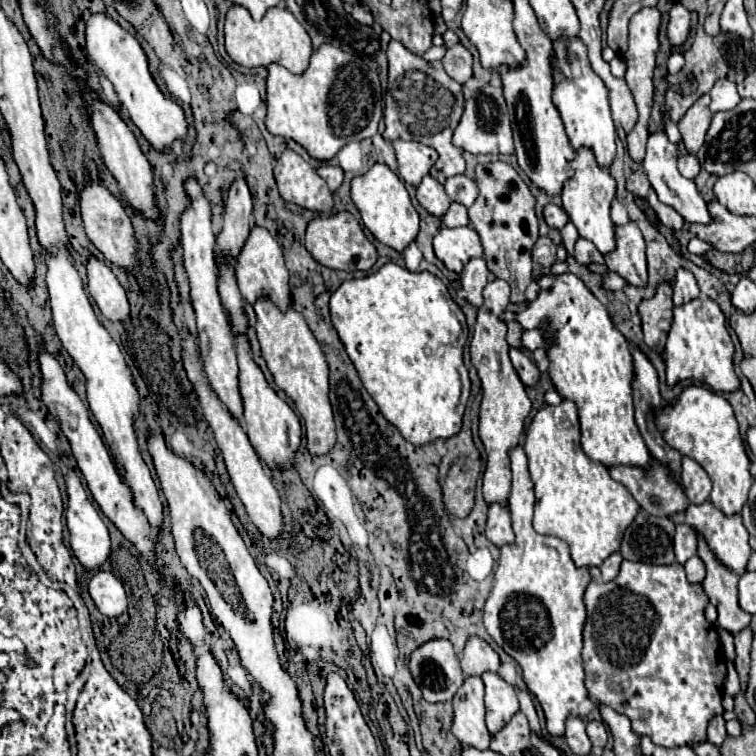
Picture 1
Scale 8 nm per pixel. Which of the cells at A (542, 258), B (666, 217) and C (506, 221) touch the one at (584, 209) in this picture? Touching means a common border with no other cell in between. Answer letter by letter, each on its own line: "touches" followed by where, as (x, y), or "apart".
A: apart
B: apart
C: apart

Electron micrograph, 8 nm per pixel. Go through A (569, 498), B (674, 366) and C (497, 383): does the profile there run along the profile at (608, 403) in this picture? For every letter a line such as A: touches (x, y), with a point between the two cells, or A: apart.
A: touches (579, 436)
B: apart
C: touches (502, 317)

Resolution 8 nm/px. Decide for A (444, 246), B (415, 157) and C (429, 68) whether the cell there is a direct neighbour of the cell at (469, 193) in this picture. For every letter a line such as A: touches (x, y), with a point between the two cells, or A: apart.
A: apart
B: apart
C: touches (453, 176)

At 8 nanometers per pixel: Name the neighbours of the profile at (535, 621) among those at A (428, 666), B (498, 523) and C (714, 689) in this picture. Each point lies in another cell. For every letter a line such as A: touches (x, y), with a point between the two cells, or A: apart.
A: apart
B: touches (511, 527)
C: touches (582, 639)

